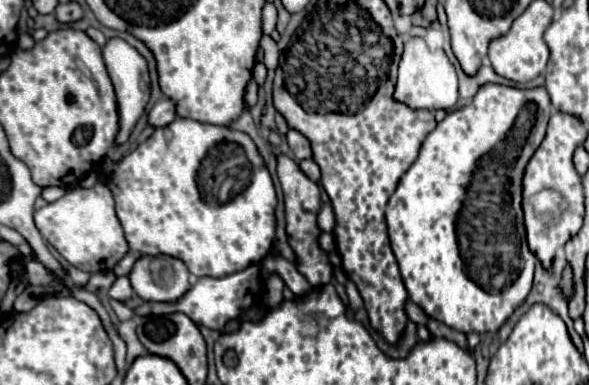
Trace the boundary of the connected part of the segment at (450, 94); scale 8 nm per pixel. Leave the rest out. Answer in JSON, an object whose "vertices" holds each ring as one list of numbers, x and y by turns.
{"vertices":[[412,37,410,41,406,41,404,53,400,59,394,97,400,103,406,103,410,109,428,109,428,111,454,109,454,105,458,101,458,79,456,79,454,65,448,61,446,53,442,49,430,51,426,47,426,41,420,37]]}

